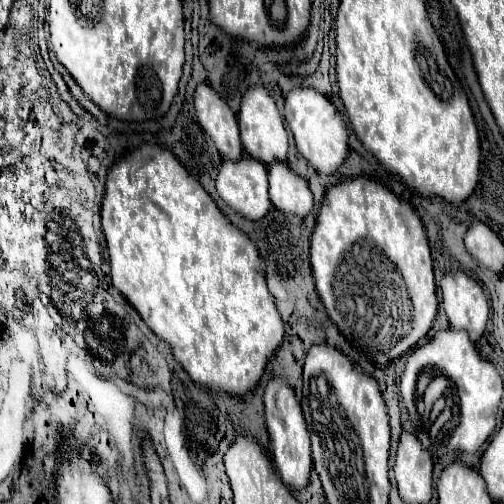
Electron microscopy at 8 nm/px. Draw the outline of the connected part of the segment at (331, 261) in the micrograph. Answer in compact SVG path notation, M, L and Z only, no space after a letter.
M366 175L328 187L310 241L310 263L330 319L352 345L364 347L374 363L400 357L428 335L438 297L426 227L414 207L388 187Z

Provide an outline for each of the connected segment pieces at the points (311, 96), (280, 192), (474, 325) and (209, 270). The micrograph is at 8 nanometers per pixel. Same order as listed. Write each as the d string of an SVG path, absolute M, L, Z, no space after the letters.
M296 87L286 95L284 117L294 133L296 149L308 159L318 173L334 173L348 155L348 131L342 115L332 101L312 87Z
M274 161L268 169L270 173L270 201L276 209L306 217L312 211L312 191L308 181L294 173L288 163Z
M450 271L442 277L440 291L450 327L464 329L472 341L478 341L490 315L490 303L480 283L464 271Z
M142 143L140 147L136 147L132 153L128 153L124 159L116 161L108 169L106 191L104 191L104 199L102 199L102 231L104 231L106 243L108 243L110 267L112 267L110 275L112 275L114 287L136 307L136 311L142 315L146 325L174 349L174 357L182 363L182 367L188 371L192 381L202 383L204 387L210 389L210 393L220 393L220 391L228 391L234 395L248 393L260 381L262 371L264 371L272 351L276 351L276 347L282 343L284 325L282 325L280 313L276 309L274 297L266 287L264 265L260 261L256 245L228 221L228 217L218 209L218 205L208 195L208 191L200 185L200 181L190 175L190 171L176 159L176 155L168 147Z

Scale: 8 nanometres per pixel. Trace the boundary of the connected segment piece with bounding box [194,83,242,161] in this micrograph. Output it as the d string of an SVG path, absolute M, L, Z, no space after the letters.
M198 83L194 93L194 107L198 113L198 123L214 139L222 159L240 159L242 141L238 121L226 101L208 83Z

